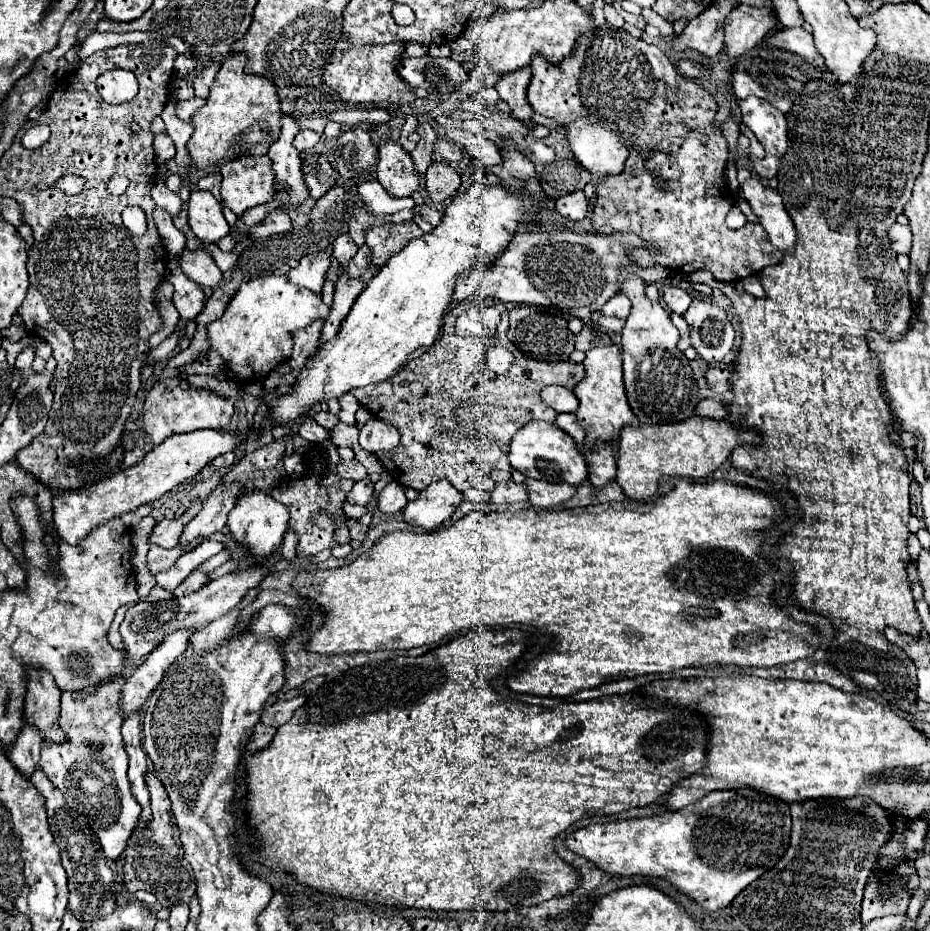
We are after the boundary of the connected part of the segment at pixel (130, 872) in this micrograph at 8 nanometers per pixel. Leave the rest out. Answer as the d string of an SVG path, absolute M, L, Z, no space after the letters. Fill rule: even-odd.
M146 770L146 784L150 790L150 800L152 800L152 820L146 822L144 828L134 828L134 832L128 838L128 846L124 850L124 884L130 892L136 890L148 890L156 894L158 902L162 906L172 906L178 900L190 900L194 896L196 886L192 880L192 868L184 860L184 850L178 840L180 830L176 826L172 808L170 808L170 798L164 790L164 784L156 778L154 770Z

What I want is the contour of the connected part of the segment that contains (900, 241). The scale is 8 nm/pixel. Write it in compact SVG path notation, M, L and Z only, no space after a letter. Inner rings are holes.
M894 224L890 228L890 244L892 244L892 250L896 254L908 254L912 247L912 233L910 232L909 226L901 224Z

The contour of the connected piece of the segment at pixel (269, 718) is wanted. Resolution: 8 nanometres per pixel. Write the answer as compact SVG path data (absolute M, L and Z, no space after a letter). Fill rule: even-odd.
M300 694L300 696L292 698L292 700L278 700L278 702L274 702L274 704L270 704L270 706L264 708L260 722L262 722L264 726L274 726L274 728L278 728L278 726L286 724L286 720L290 720L292 714L294 714L300 706L304 706L304 702L307 702L307 700L308 697L304 696L304 694Z

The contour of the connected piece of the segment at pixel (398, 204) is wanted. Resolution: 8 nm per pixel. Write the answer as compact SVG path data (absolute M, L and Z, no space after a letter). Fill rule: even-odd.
M370 172L374 176L374 180L364 180L358 184L358 192L364 196L370 214L374 216L384 216L384 214L394 214L402 208L414 208L414 200L412 198L404 198L404 200L394 200L388 196L388 192L384 190L384 186L378 182L376 172Z

